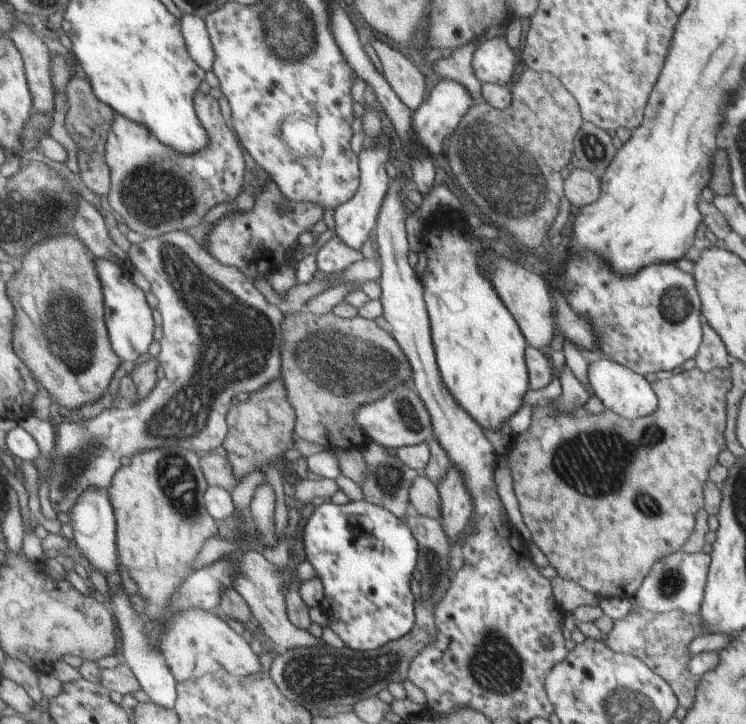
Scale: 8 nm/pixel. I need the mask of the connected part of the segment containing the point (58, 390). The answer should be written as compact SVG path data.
M65 235L62 237L52 238L29 250L29 254L27 254L27 258L25 258L25 262L23 262L21 272L19 272L19 274L15 274L13 278L15 278L15 280L8 282L9 296L11 300L15 302L15 305L19 305L20 310L18 318L16 319L16 329L15 332L13 332L13 348L15 348L15 354L25 362L25 366L29 367L29 370L33 373L35 380L37 380L39 384L47 390L47 392L51 392L51 394L59 400L59 404L61 404L61 406L75 410L76 408L79 408L79 406L83 406L83 404L93 404L93 402L97 402L97 400L99 400L99 398L109 390L109 384L111 384L111 380L113 380L115 372L119 370L122 358L111 344L110 332L106 323L106 303L104 302L104 292L94 263L94 256L76 236Z

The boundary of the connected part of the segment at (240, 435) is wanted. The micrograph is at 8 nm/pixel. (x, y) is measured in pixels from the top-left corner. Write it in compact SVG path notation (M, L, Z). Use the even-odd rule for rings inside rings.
M281 376L254 390L245 400L231 407L228 414L229 432L221 451L228 458L238 482L247 472L254 472L257 466L275 460L275 456L281 455L283 450L292 448L291 428L294 428L294 421L293 408L285 397Z

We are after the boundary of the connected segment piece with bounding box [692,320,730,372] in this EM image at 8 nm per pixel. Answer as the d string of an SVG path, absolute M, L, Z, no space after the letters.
M703 320L701 342L692 358L695 366L703 372L712 368L722 369L729 365L729 354L717 333Z

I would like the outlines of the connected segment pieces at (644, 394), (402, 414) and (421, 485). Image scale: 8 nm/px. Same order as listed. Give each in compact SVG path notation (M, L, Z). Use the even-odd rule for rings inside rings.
M597 355L587 361L586 379L591 386L592 394L599 398L603 408L624 419L646 417L657 408L657 396L651 392L649 384L643 380L643 376L607 357Z
M398 385L383 395L383 398L362 405L358 412L355 412L355 425L366 439L373 440L384 449L416 445L433 436L429 411L413 389L413 385Z
M423 474L416 476L409 485L408 504L411 512L422 517L439 519L442 516L438 487Z

